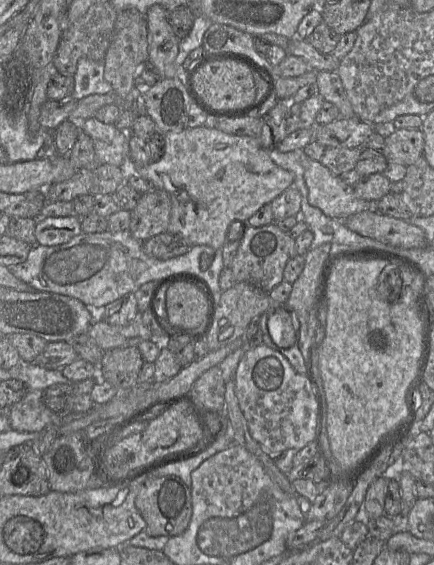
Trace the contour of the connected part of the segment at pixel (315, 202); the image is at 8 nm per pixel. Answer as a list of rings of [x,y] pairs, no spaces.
[[[304,151],[302,166],[308,202],[326,216],[344,220],[353,214],[372,209],[372,203],[358,197],[353,186],[345,184],[319,161],[309,158]]]

